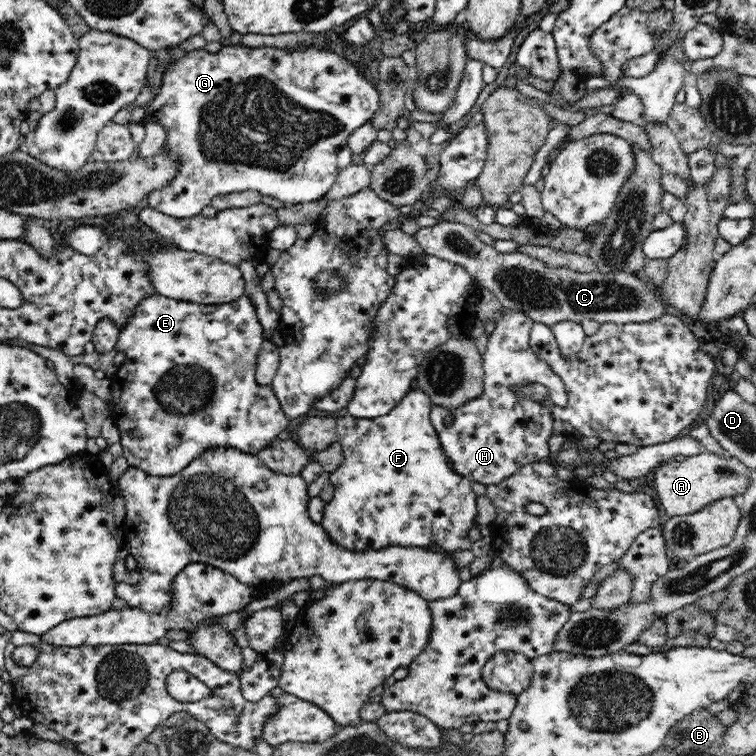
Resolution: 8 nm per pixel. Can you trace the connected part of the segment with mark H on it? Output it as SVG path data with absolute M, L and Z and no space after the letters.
M503 309L502 318L487 336L487 345L482 354L482 394L453 409L433 405L430 410L430 422L454 470L481 485L498 484L530 462L551 459L548 440L552 436L554 420L549 408L531 402L513 390L522 383L542 384L548 390L552 405L560 408L566 408L570 398L563 380L530 348L529 334L534 324L524 312Z

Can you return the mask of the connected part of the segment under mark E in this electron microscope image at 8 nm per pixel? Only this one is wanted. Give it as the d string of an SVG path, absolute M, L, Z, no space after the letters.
M160 294L150 295L138 302L132 312L132 318L120 329L116 341L117 352L124 352L126 359L117 367L116 372L108 377L111 382L112 419L120 431L122 455L128 461L129 466L135 466L146 474L154 476L170 476L184 470L189 462L196 460L202 452L210 448L235 448L246 454L255 455L259 450L266 448L282 430L287 430L290 420L286 418L273 388L271 385L260 386L256 382L257 354L264 341L262 336L264 331L265 329L258 321L255 306L245 294L234 302L217 305L194 304L184 300L166 298Z

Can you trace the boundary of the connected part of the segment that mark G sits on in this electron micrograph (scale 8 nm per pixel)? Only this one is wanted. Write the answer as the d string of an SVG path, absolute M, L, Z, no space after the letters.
M224 44L217 54L210 54L205 49L187 52L171 70L164 72L160 93L148 105L146 121L158 123L164 127L164 149L172 159L178 161L179 174L174 181L165 188L150 192L145 205L154 210L166 213L174 218L190 218L200 214L204 206L211 204L211 200L218 195L237 193L238 191L254 190L263 195L273 196L286 205L307 203L321 200L328 190L332 189L342 170L346 170L352 163L353 152L347 146L350 133L358 129L365 122L371 121L374 114L380 110L380 94L377 89L365 79L360 64L351 63L344 57L338 56L325 48L305 46L301 50L286 50L280 48L247 48L241 44L232 46Z

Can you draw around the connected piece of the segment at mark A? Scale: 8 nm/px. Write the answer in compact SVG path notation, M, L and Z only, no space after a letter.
M707 451L688 456L682 462L670 460L654 469L658 502L670 517L696 513L719 498L734 498L745 492L748 488L746 486L750 486L754 477L752 470L737 458L727 453L718 455Z

